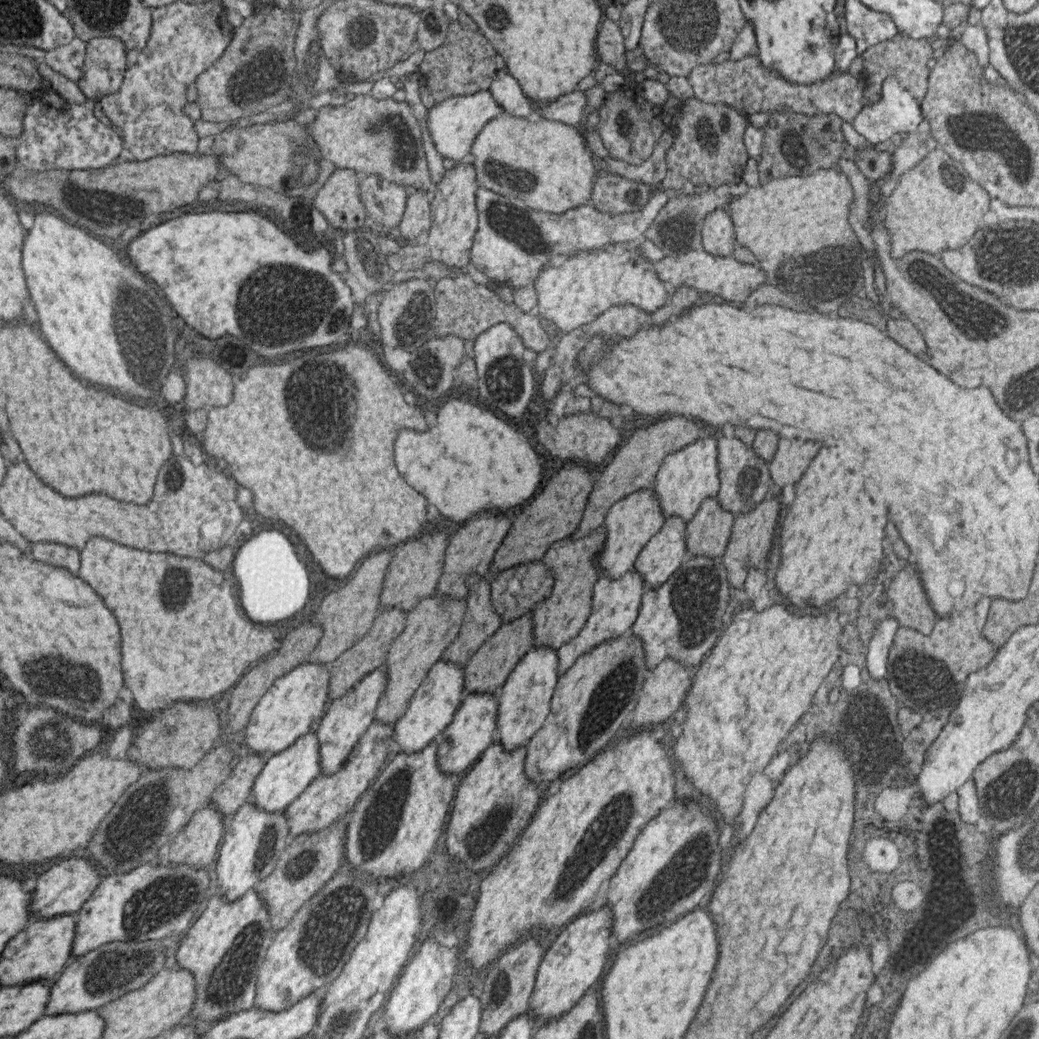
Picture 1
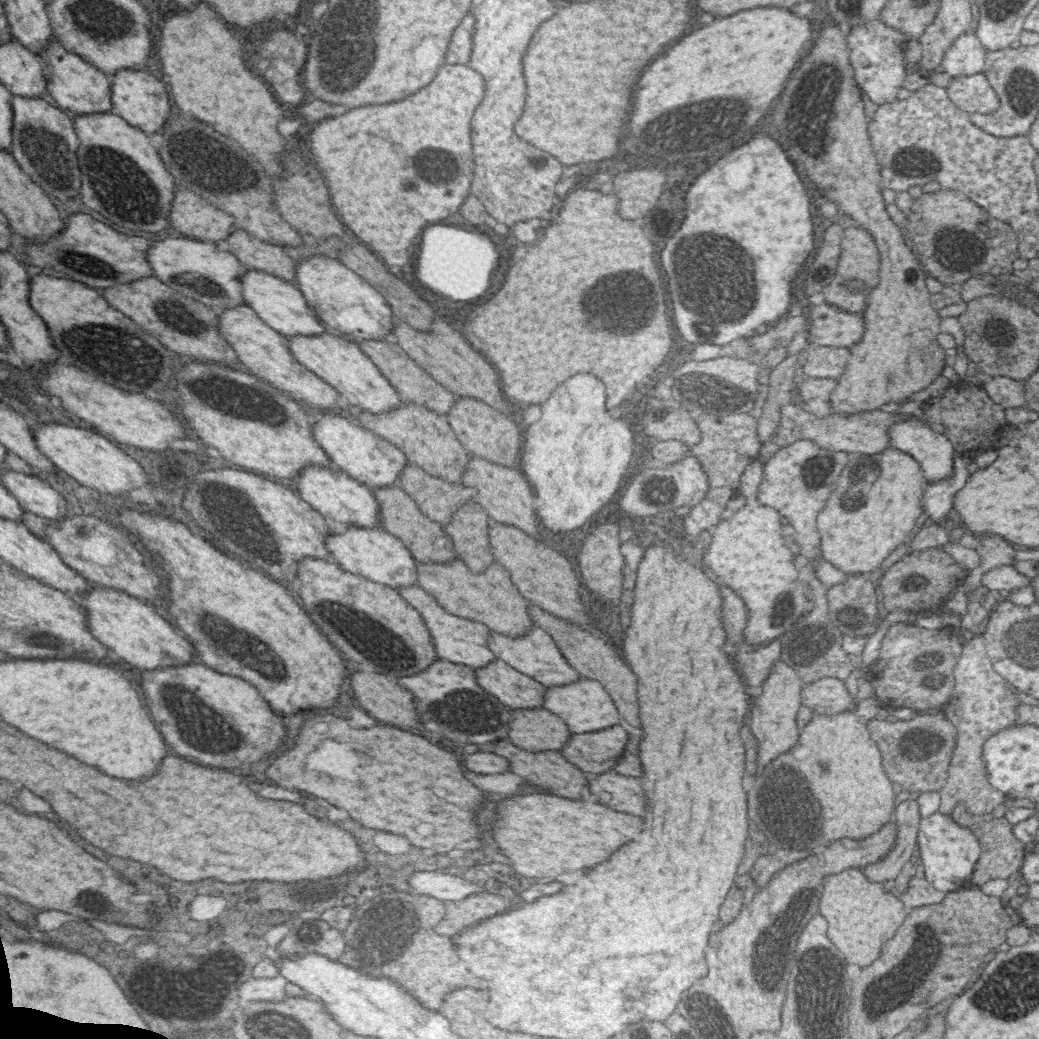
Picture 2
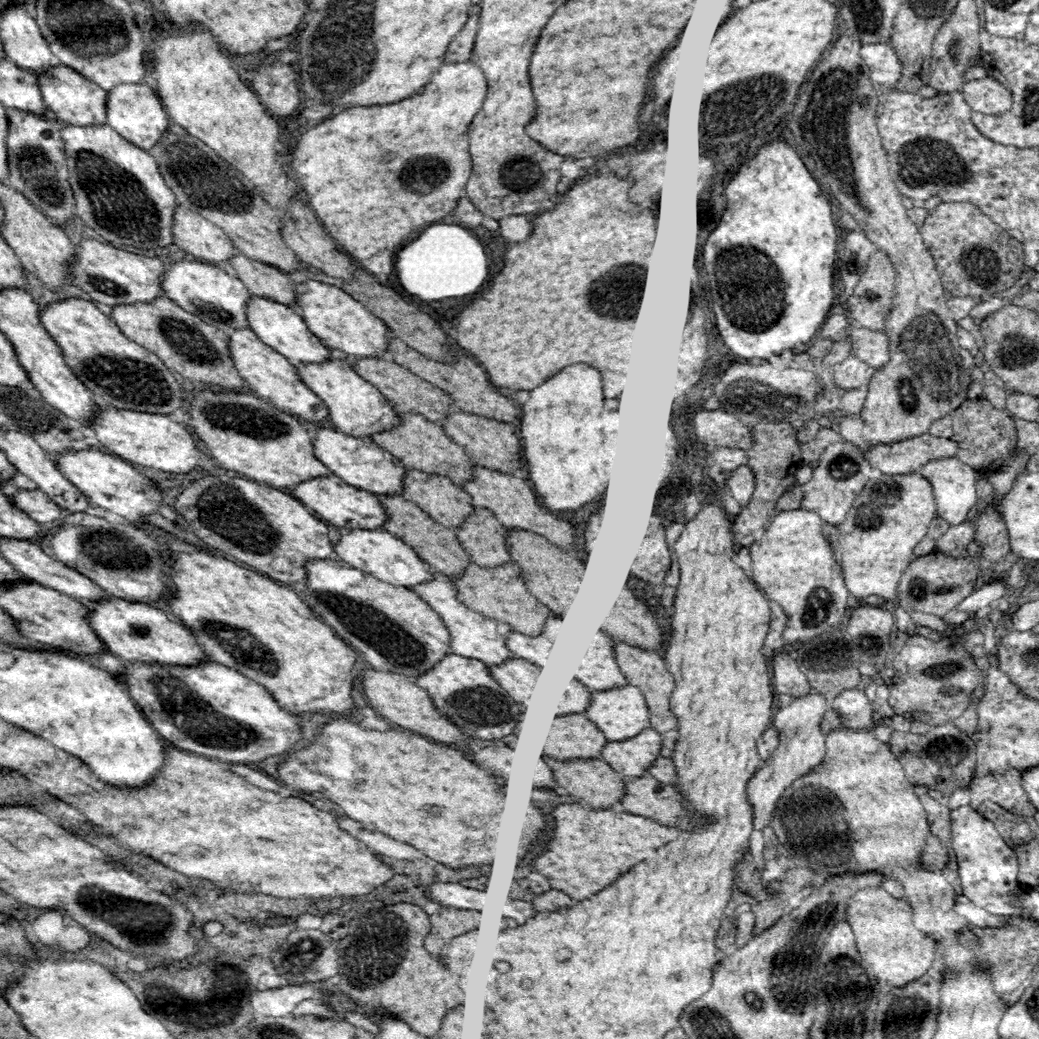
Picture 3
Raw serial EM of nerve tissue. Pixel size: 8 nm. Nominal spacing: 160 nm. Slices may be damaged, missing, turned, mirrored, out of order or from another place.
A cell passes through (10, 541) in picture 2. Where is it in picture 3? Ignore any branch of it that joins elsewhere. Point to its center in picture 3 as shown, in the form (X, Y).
(28, 559)

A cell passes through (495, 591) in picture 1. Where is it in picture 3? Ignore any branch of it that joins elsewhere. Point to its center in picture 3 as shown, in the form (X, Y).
(482, 536)

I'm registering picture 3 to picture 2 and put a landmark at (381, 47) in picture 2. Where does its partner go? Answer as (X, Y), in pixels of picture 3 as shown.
(363, 59)

